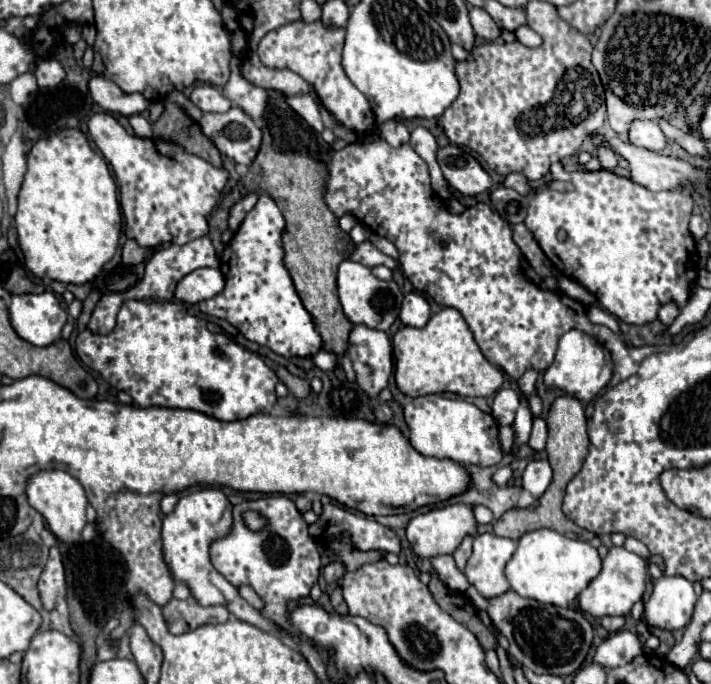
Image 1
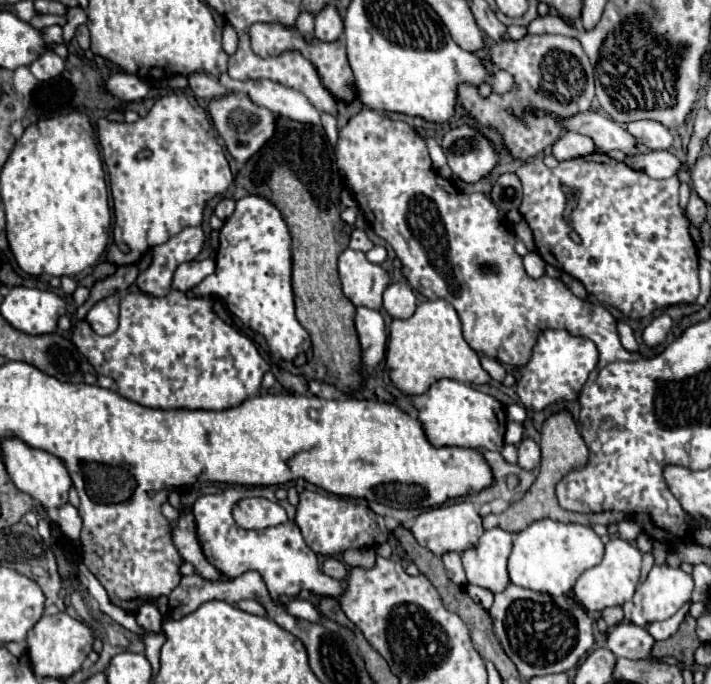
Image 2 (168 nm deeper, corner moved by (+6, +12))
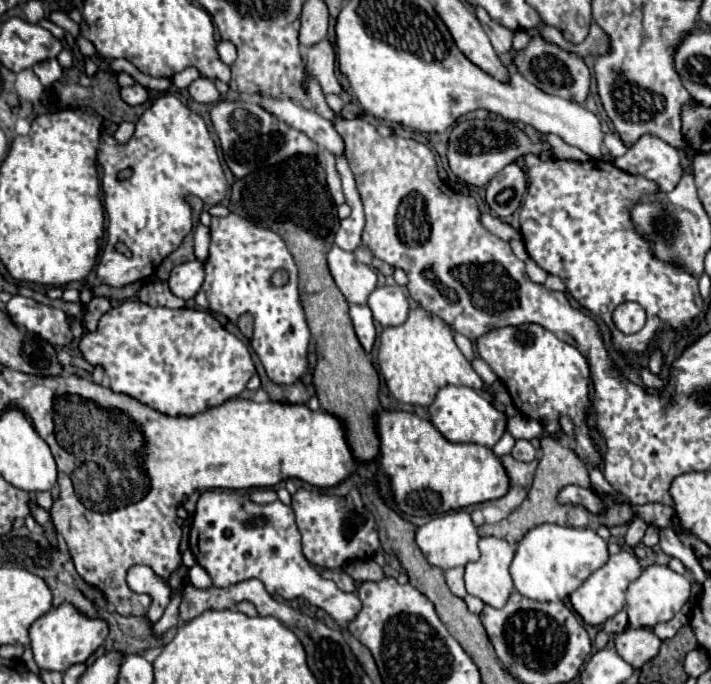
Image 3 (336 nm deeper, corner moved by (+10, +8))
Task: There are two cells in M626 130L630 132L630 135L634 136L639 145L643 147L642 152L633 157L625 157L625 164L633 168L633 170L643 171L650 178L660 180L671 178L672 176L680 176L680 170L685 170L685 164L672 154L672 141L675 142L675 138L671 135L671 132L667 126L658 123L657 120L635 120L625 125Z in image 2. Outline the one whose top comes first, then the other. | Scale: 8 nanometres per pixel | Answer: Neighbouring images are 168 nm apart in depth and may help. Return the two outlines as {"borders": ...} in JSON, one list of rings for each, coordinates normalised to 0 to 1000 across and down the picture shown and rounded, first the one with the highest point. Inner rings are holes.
{"borders":[[[[893,175],[879,183],[886,197],[892,199],[899,212],[920,221],[945,219],[949,202],[938,184],[924,175]]],[[[904,216],[900,225],[879,230],[879,240],[890,249],[904,250],[914,260],[928,263],[956,257],[956,249],[963,249],[963,240],[945,225],[948,221],[920,221]]]]}

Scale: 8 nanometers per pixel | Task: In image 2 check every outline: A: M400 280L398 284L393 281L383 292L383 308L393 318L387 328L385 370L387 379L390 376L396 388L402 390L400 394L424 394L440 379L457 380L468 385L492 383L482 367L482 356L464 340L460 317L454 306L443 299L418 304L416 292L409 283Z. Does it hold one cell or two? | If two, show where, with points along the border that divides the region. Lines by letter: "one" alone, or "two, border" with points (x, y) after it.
A: two, border (418, 304), (409, 317), (393, 319)

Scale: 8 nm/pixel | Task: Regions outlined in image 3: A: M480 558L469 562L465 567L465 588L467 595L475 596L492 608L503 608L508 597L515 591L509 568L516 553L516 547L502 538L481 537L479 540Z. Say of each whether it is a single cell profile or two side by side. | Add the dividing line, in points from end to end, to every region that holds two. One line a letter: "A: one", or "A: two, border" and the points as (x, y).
A: one

